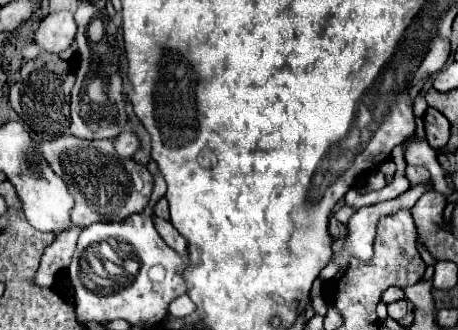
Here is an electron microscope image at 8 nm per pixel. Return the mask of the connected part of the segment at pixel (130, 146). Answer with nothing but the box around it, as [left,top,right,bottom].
[115,132,139,158]

